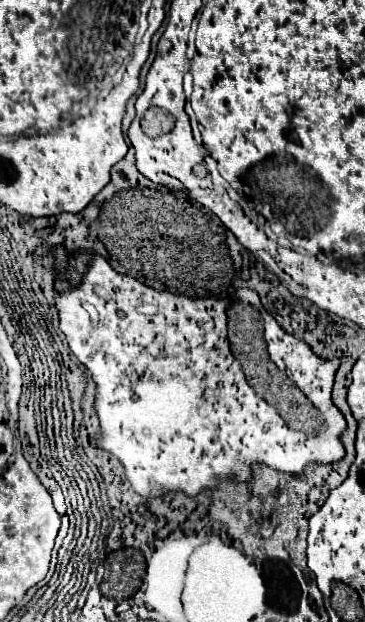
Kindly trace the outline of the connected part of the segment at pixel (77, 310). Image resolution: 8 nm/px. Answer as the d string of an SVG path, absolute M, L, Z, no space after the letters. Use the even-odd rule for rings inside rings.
M97 255L93 259L89 271L85 273L79 289L61 293L55 301L55 307L59 309L59 327L65 333L71 351L91 371L91 377L97 383L95 411L97 411L99 423L101 423L101 437L99 437L97 445L101 449L113 453L123 463L125 475L139 495L159 497L167 491L183 491L185 495L197 495L201 489L215 487L219 483L219 479L227 479L231 475L237 475L235 477L237 481L247 481L253 475L251 467L247 467L251 463L263 463L263 465L269 465L269 467L275 467L275 469L287 471L287 473L303 473L303 469L311 463L333 463L345 455L345 449L343 449L339 437L345 431L347 423L345 423L345 417L341 415L341 411L331 401L333 375L339 367L339 361L315 357L313 351L309 349L309 345L295 339L293 335L287 335L267 311L261 313L263 305L255 291L239 289L235 303L229 307L229 315L227 315L225 301L217 301L217 299L193 301L187 297L177 297L169 291L153 291L151 287L145 287L139 281L133 281L131 277L115 273L111 269L111 265L103 257ZM261 319L263 319L263 331L261 331L261 339L257 341Z

